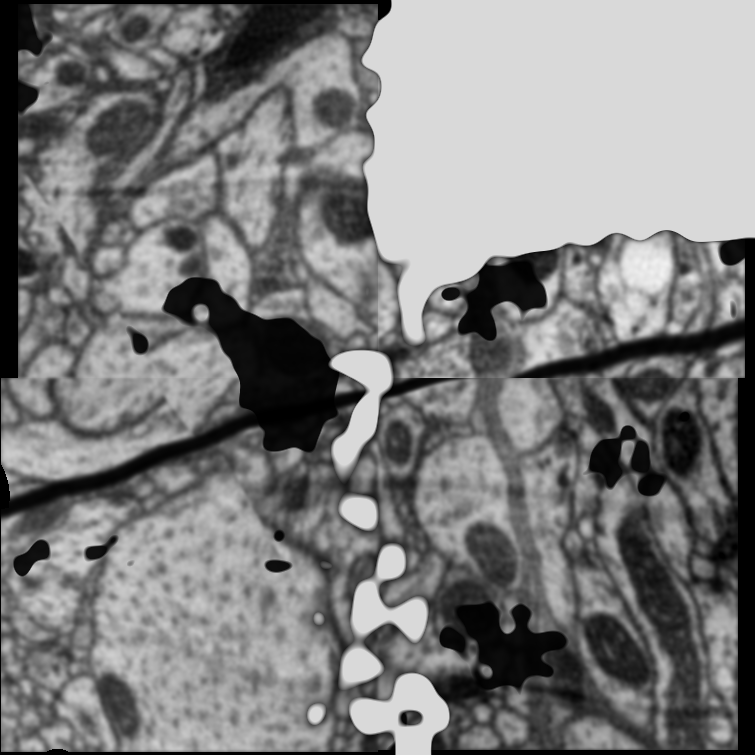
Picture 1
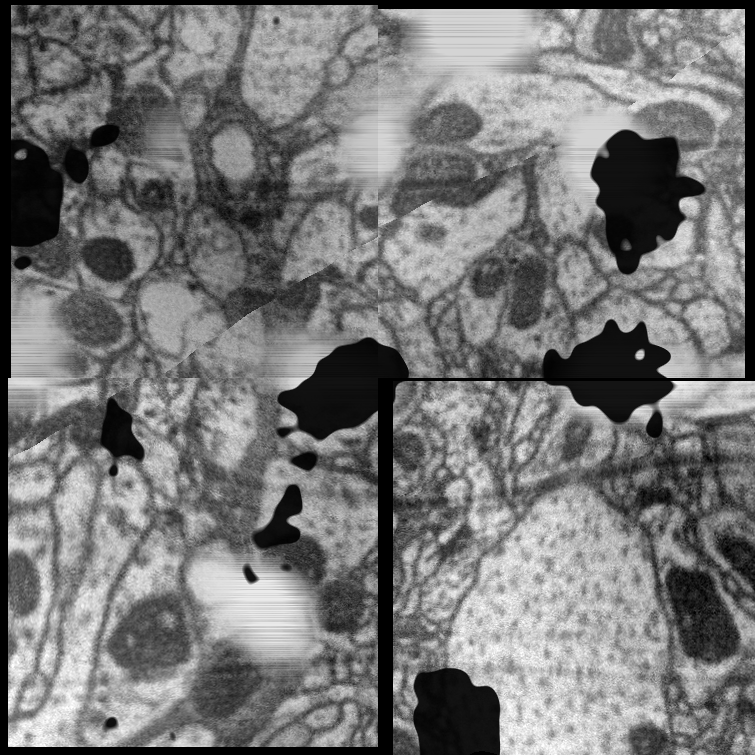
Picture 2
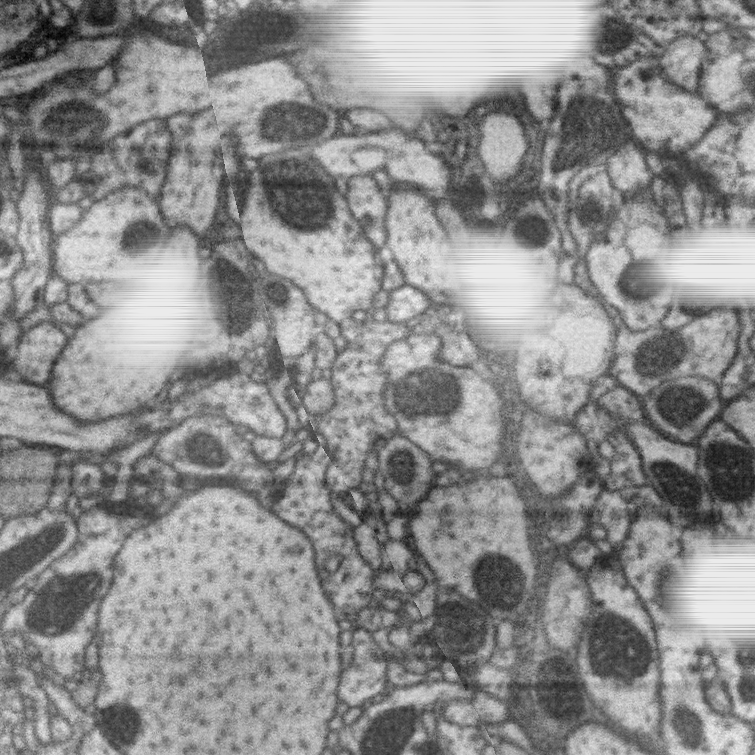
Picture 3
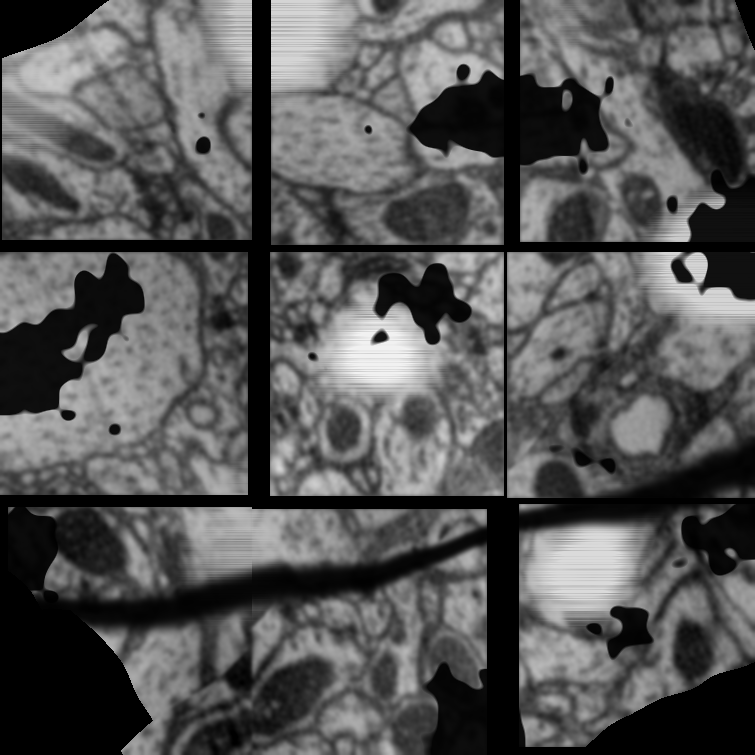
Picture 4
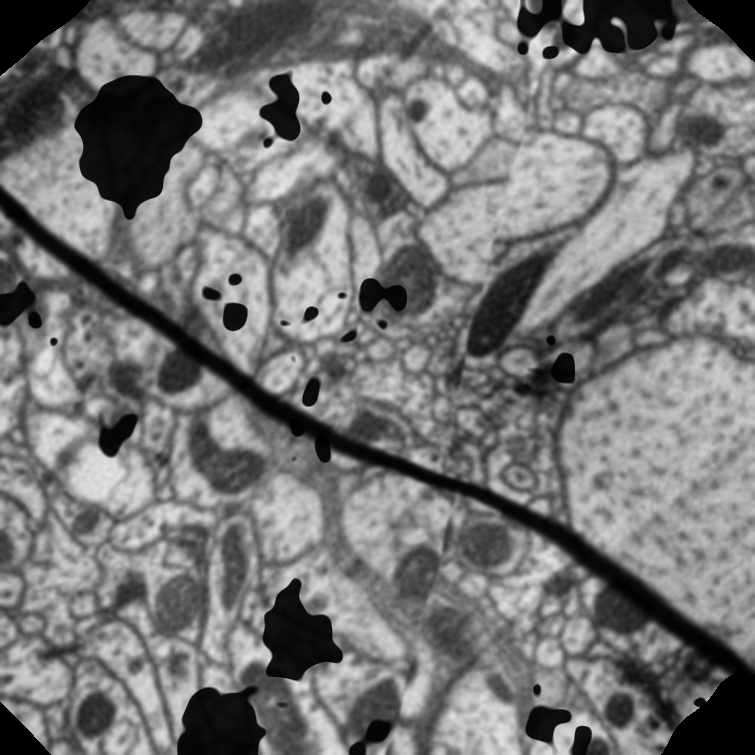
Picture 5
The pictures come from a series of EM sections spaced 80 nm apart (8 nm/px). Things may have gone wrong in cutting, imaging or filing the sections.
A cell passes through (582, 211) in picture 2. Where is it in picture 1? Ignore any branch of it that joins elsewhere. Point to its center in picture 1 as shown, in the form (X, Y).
(252, 158)

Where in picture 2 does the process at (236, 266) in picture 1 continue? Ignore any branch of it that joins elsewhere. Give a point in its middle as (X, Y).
(576, 274)

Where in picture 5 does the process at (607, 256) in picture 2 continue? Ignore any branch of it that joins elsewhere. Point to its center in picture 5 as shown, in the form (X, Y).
(438, 118)

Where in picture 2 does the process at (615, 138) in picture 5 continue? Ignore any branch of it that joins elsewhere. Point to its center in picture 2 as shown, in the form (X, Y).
(704, 315)

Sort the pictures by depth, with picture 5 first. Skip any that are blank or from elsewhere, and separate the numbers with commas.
5, 1, 4, 3, 2

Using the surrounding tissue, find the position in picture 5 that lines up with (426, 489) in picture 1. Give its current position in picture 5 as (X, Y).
(431, 498)

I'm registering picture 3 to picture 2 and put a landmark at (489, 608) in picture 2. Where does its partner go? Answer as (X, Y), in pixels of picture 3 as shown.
(297, 597)

